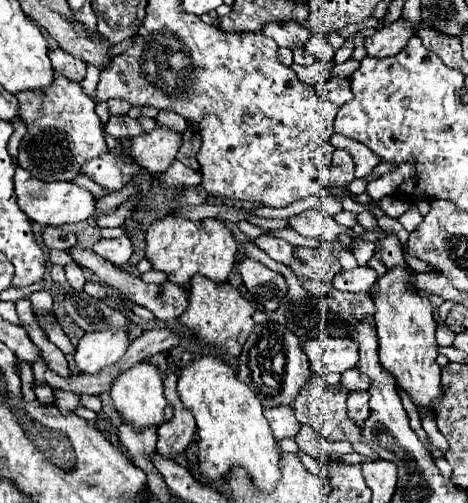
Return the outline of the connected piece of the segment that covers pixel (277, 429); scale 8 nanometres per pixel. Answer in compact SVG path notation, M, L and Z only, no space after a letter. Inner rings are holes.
M269 408L265 410L265 418L269 420L271 432L277 442L283 438L295 438L297 432L301 430L293 416L293 408Z

